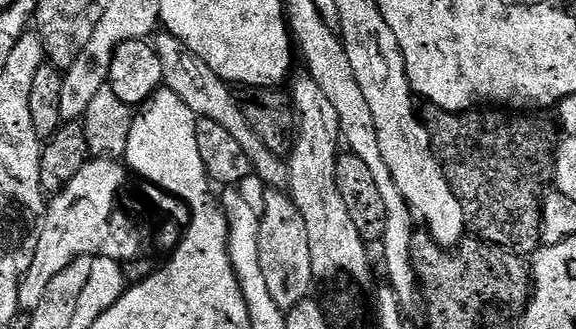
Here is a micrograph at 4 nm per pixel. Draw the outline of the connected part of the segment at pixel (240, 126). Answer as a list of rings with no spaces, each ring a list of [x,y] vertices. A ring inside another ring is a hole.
[[[166,31],[156,32],[153,37],[153,48],[159,61],[161,77],[165,82],[166,88],[174,91],[184,105],[191,109],[196,118],[203,119],[203,117],[208,117],[209,120],[216,121],[219,124],[218,128],[235,140],[236,145],[243,152],[243,156],[250,159],[254,164],[256,161],[261,168],[267,169],[274,161],[277,161],[276,154],[272,153],[269,147],[265,147],[262,139],[249,127],[245,115],[239,109],[236,94],[231,94],[234,92],[206,65],[196,61],[183,48],[177,38],[172,37]]]

